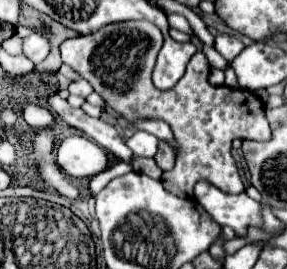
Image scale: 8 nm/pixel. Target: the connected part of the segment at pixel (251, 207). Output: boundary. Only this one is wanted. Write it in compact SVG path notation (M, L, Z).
M199 180L195 184L195 200L219 226L229 226L237 238L245 238L247 228L263 230L261 204L249 198L245 192L227 194L215 188L211 182Z

